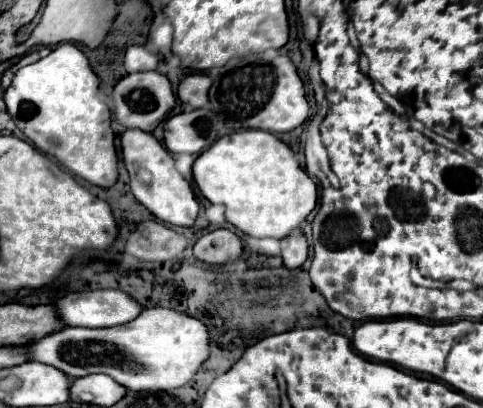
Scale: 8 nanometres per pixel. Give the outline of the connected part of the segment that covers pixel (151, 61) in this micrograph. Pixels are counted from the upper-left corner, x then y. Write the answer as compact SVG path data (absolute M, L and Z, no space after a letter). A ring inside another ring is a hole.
M132 45L126 49L124 53L124 67L128 73L136 73L136 71L154 71L158 65L158 55L148 51L146 47L140 45Z

